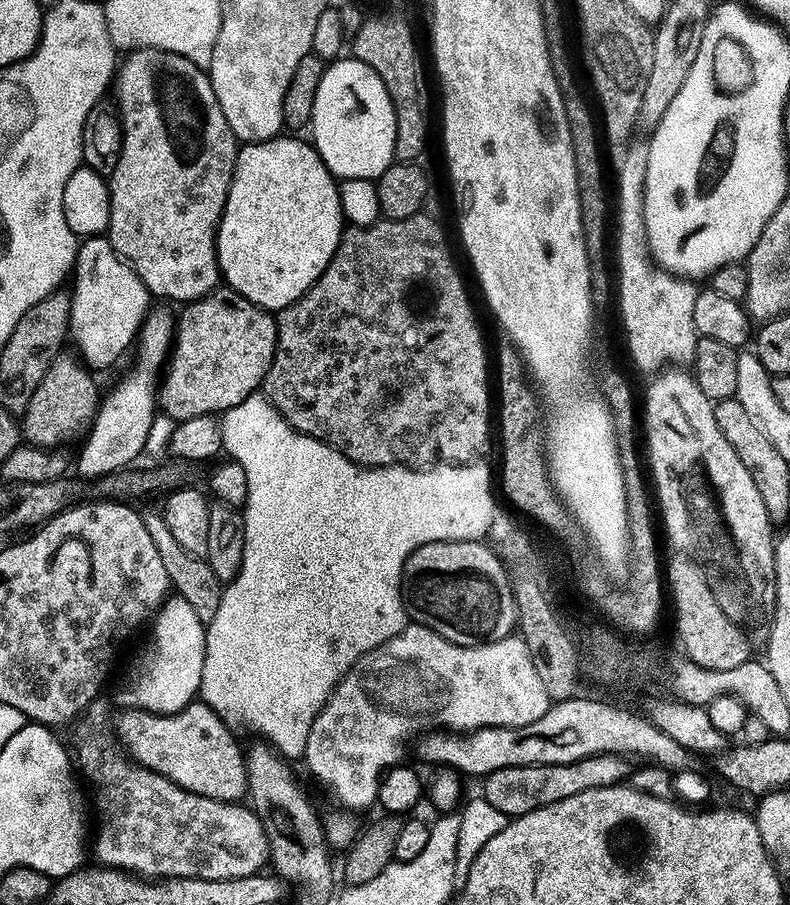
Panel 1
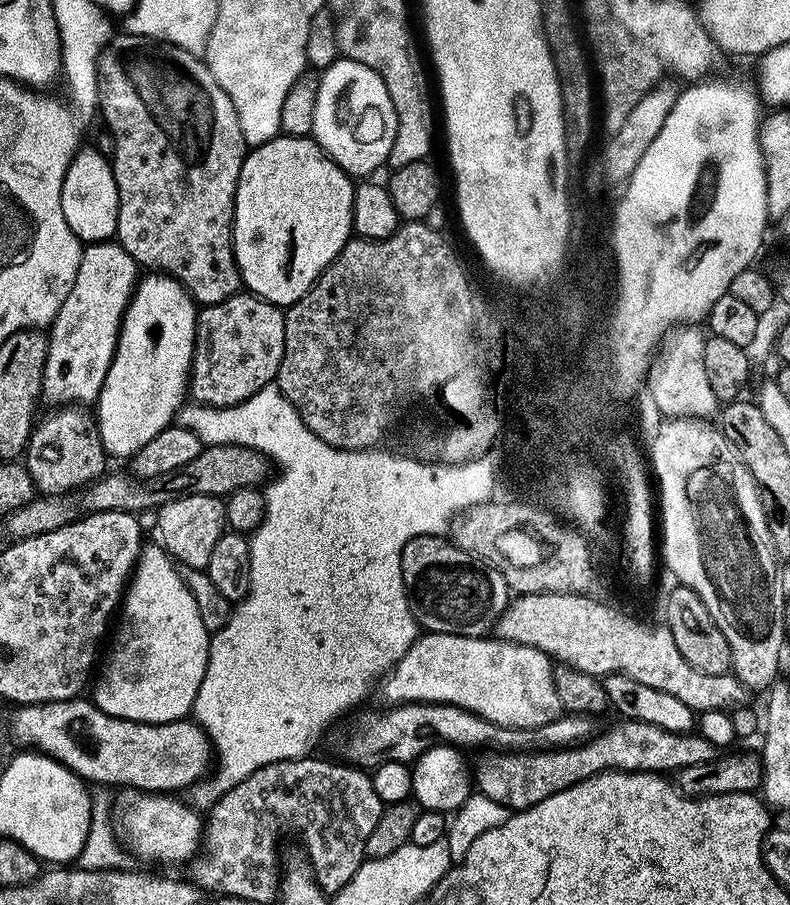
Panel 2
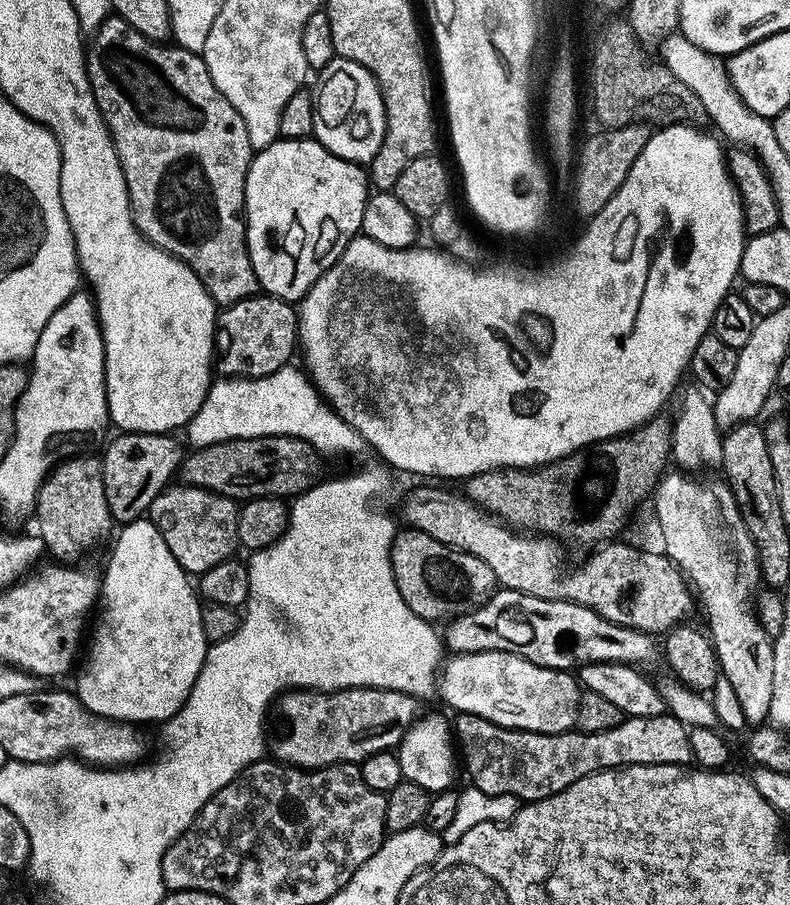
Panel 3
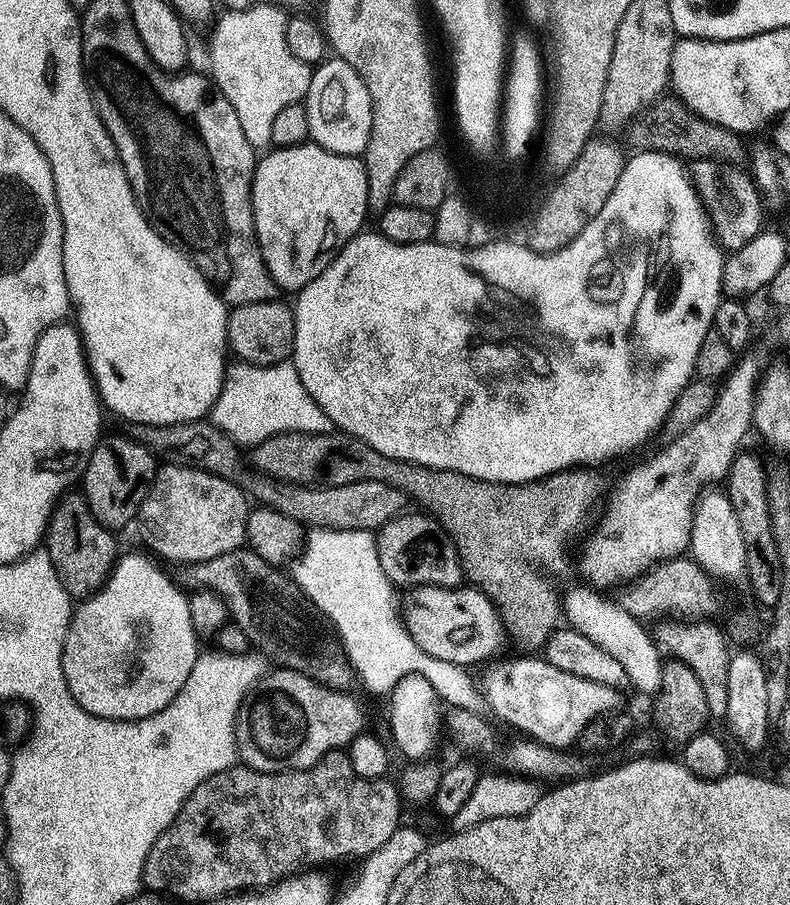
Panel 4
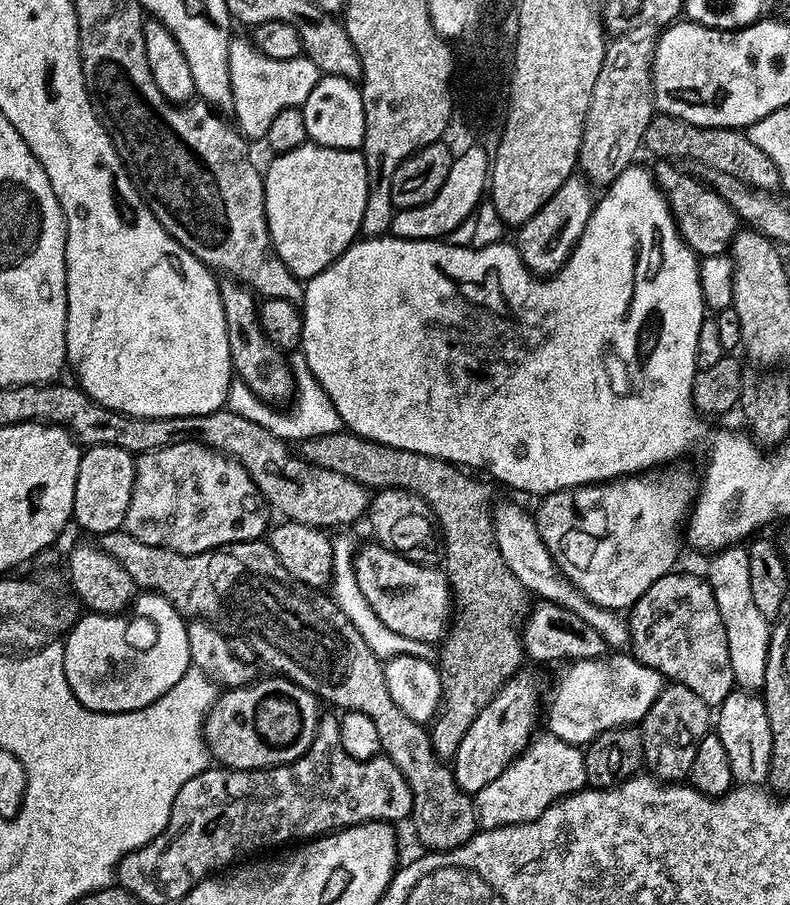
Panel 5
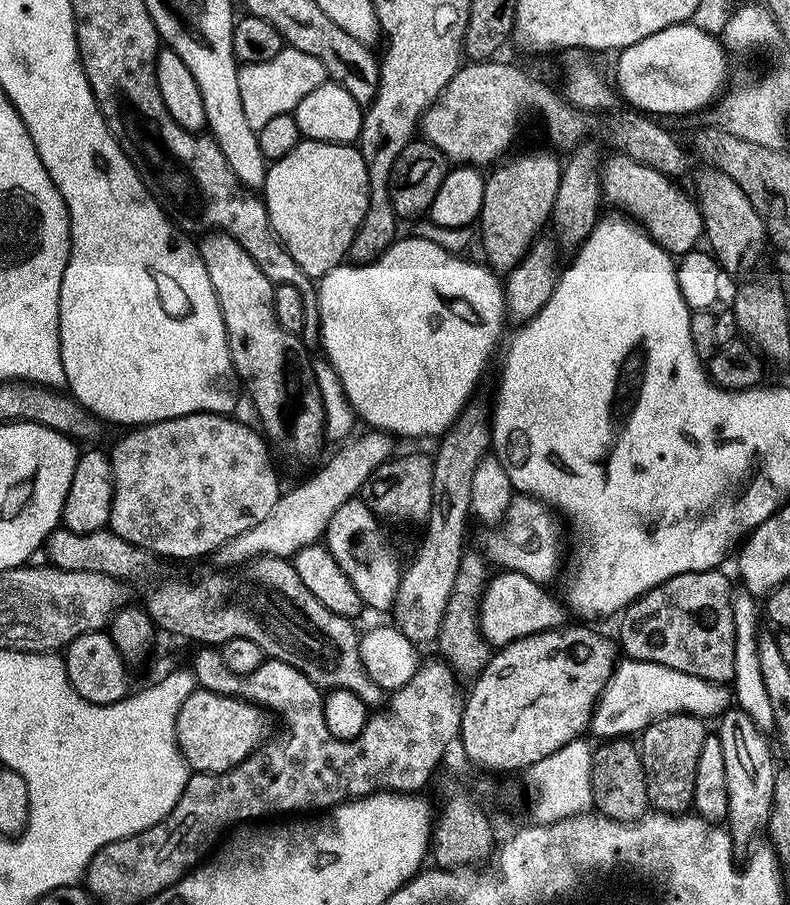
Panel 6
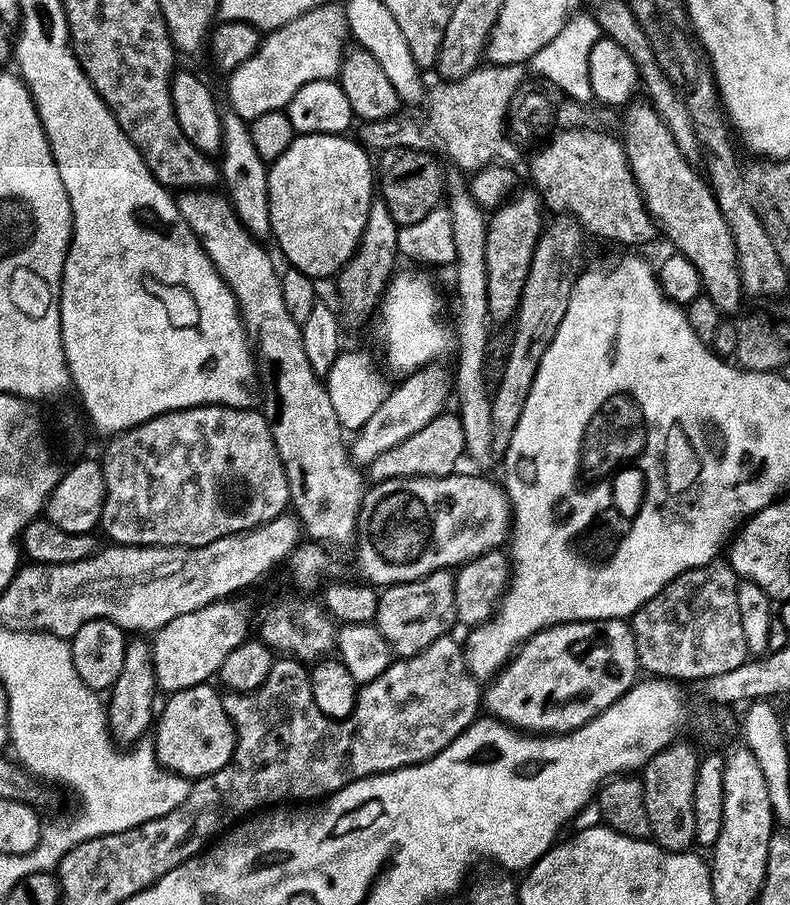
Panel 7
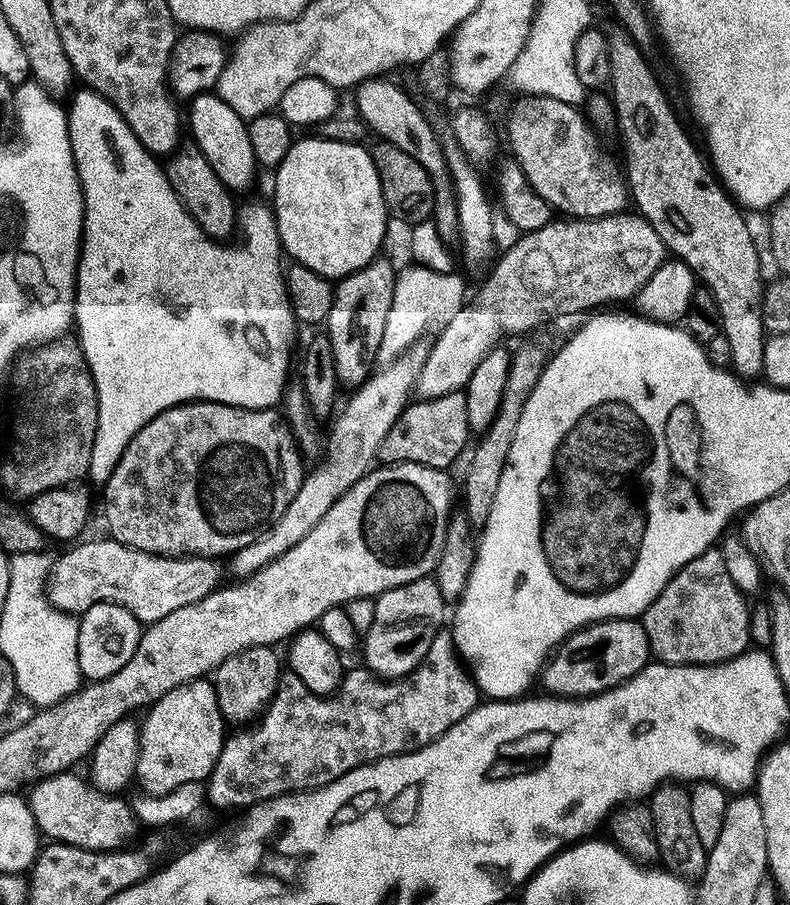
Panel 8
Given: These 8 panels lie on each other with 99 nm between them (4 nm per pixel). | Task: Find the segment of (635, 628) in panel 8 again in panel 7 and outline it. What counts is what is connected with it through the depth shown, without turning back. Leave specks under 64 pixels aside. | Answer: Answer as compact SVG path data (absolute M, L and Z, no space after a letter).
M612 617L553 624L525 640L513 652L511 660L493 675L483 689L482 708L491 719L501 720L525 734L572 732L583 724L591 725L602 709L625 695L637 683L639 668L632 627L625 619Z

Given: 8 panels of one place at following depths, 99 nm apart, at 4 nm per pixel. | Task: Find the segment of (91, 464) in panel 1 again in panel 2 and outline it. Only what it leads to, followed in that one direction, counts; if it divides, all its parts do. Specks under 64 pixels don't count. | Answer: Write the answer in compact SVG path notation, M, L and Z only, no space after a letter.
M167 274L145 276L148 277L145 280L143 277L137 283L132 300L124 311L116 353L104 379L99 401L94 408L100 429L100 441L109 457L135 456L138 450L142 450L142 446L146 446L146 442L153 440L163 428L169 427L177 419L190 392L192 355L196 345L197 305L179 280L173 280Z

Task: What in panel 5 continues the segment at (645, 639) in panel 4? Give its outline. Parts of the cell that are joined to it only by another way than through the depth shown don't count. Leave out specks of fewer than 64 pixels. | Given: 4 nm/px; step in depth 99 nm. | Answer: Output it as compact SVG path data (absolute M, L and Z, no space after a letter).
M504 502L497 509L495 507L492 513L495 542L499 554L527 593L531 595L534 593L539 599L554 601L555 604L570 610L576 617L582 618L587 625L597 630L598 634L603 637L605 645L611 649L622 650L629 645L627 621L611 609L590 603L564 575L559 573L559 568L553 562L553 556L542 542L540 532L536 528L535 517L529 511L524 512L523 508L514 502Z

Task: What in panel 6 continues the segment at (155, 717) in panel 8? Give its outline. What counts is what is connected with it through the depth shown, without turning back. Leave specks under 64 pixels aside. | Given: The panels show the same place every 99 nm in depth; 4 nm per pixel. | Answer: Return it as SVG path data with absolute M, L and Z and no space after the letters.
M197 687L196 691L190 694L190 698L182 702L182 710L178 710L176 744L193 773L228 772L265 743L267 718L269 719L261 705Z

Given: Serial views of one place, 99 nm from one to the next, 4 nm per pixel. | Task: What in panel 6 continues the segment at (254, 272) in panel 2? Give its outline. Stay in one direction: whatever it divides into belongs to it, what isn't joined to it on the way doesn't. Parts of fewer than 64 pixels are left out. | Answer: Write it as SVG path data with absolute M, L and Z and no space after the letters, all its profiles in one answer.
M305 139L296 145L294 151L269 167L262 199L268 207L272 231L276 233L279 243L284 243L283 251L289 252L308 276L322 277L347 257L348 248L367 212L369 185L363 155L359 147L352 144L327 144L321 140Z

